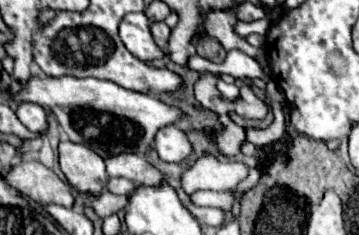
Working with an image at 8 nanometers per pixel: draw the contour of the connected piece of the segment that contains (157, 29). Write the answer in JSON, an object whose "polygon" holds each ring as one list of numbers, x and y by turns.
{"polygon":[[153,22,150,30,156,44,166,44,166,40,168,40,168,36,170,36,170,28,161,26,161,22]]}

